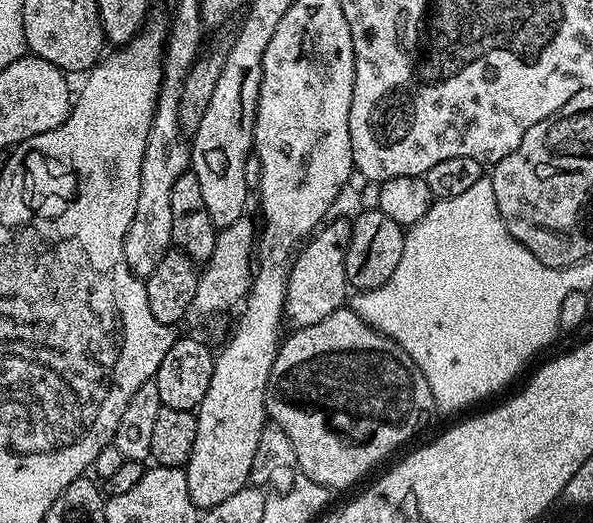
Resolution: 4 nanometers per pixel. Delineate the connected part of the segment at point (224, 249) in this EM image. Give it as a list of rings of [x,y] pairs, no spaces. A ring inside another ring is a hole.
[[[250,218],[232,222],[232,226],[221,229],[212,250],[212,258],[205,261],[198,277],[196,298],[192,298],[188,316],[192,321],[202,320],[205,316],[214,316],[232,304],[245,301],[252,283],[252,249],[256,244],[256,224]]]

